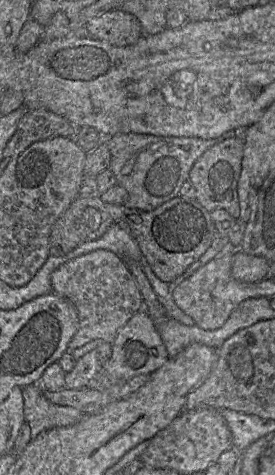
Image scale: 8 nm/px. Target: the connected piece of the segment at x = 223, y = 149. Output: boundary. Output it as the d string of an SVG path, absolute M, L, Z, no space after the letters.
M238 138L226 139L208 149L193 165L189 181L196 190L196 200L208 211L226 210L233 218L241 217L238 182L242 170L245 143Z

